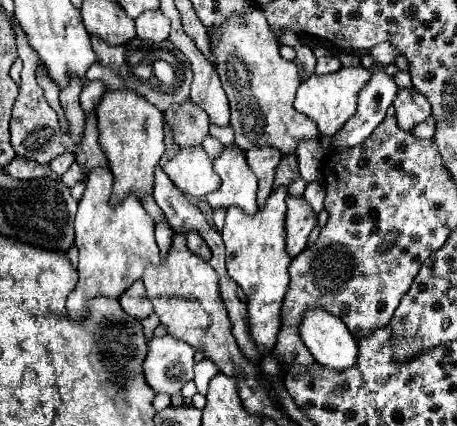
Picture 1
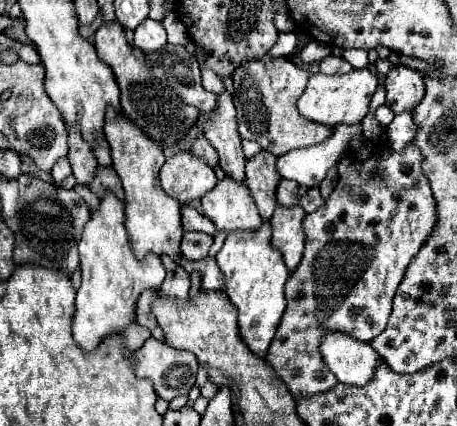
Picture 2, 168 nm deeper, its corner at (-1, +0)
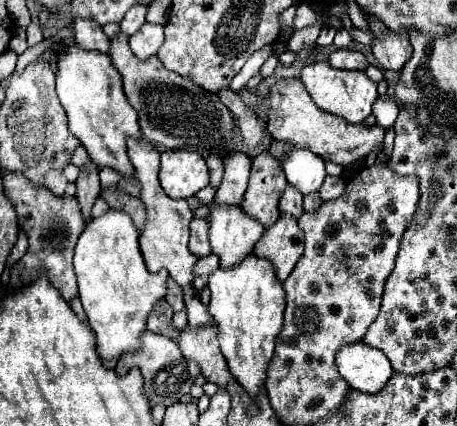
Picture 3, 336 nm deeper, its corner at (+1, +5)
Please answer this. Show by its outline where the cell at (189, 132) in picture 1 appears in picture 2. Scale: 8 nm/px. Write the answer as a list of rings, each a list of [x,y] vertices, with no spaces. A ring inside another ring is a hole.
[[[200,135],[194,145],[192,145],[192,153],[200,159],[204,159],[212,169],[216,169],[218,165],[218,153],[214,151],[214,147],[208,143],[208,139],[204,139],[204,135]]]

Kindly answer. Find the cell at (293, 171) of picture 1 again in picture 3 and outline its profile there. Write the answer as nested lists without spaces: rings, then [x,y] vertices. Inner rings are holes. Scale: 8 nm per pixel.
[[[286,186],[282,198],[280,198],[280,212],[282,214],[292,214],[292,216],[300,216],[304,212],[302,208],[302,194],[298,190],[294,190],[294,186]]]

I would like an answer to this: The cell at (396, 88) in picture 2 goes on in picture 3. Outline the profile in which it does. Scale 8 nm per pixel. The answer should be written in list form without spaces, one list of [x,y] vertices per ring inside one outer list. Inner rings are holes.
[[[406,34],[376,36],[372,52],[382,70],[390,72],[400,72],[408,62],[408,58],[412,58],[412,46]]]

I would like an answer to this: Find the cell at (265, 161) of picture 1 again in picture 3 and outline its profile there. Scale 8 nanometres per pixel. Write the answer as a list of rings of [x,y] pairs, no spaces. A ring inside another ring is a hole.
[[[270,152],[258,154],[256,158],[252,158],[250,182],[242,202],[244,212],[260,220],[264,228],[272,226],[272,222],[276,222],[276,218],[280,216],[278,200],[286,184],[288,182],[272,154]]]

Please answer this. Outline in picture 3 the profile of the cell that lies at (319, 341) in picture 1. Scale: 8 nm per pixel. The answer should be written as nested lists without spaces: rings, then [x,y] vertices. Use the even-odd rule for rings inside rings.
[[[364,342],[342,346],[336,352],[336,366],[350,388],[366,394],[376,394],[378,390],[382,390],[392,376],[388,358],[380,350]]]

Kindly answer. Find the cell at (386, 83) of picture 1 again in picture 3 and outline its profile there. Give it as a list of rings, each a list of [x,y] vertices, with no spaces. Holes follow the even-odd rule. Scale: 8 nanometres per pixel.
[[[270,142],[272,156],[278,160],[282,166],[282,172],[294,188],[298,188],[302,194],[318,192],[318,188],[324,182],[326,170],[324,170],[324,160],[310,152],[308,148],[298,148],[288,142]]]

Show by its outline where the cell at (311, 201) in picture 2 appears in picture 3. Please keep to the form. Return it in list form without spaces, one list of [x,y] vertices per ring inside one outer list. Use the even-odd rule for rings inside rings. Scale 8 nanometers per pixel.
[[[326,176],[324,184],[318,190],[318,194],[320,194],[322,200],[334,200],[340,194],[344,194],[344,186],[346,186],[344,178],[340,178],[340,176]]]

